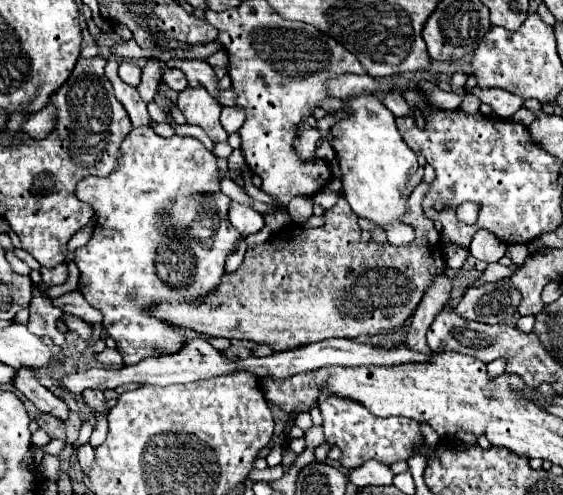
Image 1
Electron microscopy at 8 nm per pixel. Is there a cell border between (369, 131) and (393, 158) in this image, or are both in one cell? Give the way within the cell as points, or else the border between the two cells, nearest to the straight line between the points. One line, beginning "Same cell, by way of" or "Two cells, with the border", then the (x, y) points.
Same cell, by way of (383, 143)

